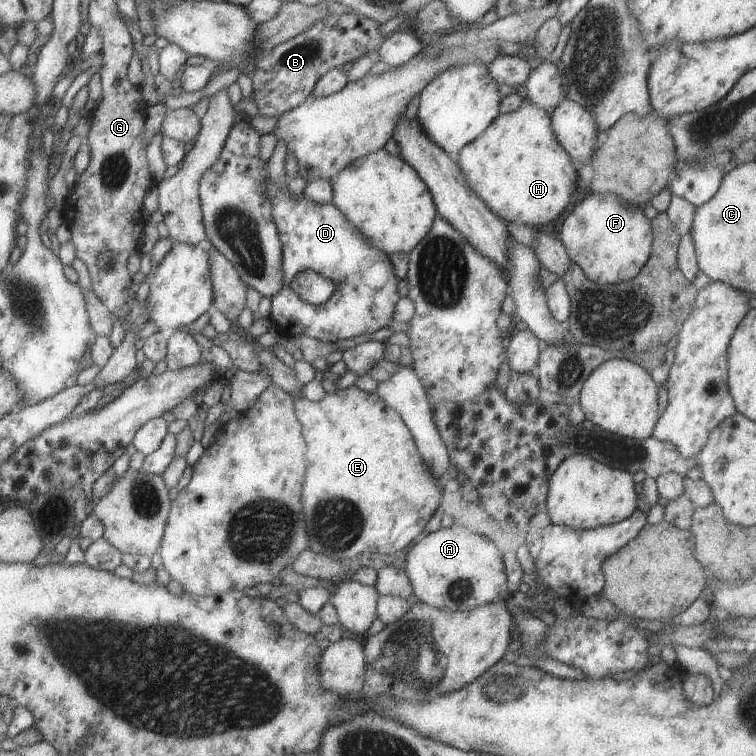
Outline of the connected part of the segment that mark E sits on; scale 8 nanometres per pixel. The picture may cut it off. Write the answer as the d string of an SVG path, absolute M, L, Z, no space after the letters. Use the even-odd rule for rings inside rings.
M354 384L345 389L336 390L327 393L323 399L318 401L310 401L306 398L293 398L293 406L295 408L295 416L302 426L302 436L305 440L305 460L307 468L305 468L305 478L303 479L303 490L301 490L301 510L303 510L303 520L305 520L305 532L309 536L308 549L315 554L325 554L329 558L337 558L337 560L351 559L354 560L359 554L369 554L369 552L377 552L379 554L390 555L398 553L405 548L415 538L423 532L425 524L429 522L437 506L442 491L442 483L444 479L433 478L427 470L427 466L423 464L421 456L417 454L413 436L409 432L406 424L393 408L389 408L379 396L375 393L360 390Z

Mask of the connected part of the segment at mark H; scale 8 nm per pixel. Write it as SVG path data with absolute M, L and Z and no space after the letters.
M524 102L515 112L499 113L499 116L495 117L495 120L485 128L485 130L474 138L469 144L466 144L461 148L456 160L461 174L463 174L463 180L467 181L469 190L487 206L487 208L496 214L502 221L509 222L509 224L515 224L515 226L530 226L542 229L547 222L555 220L567 204L573 200L575 195L575 186L577 186L578 173L576 172L577 166L571 160L571 157L563 150L563 147L557 142L553 131L551 130L550 115L545 112L545 109L535 106L533 103Z

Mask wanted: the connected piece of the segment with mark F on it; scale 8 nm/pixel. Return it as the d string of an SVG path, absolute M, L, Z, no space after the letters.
M588 193L563 223L559 238L569 260L595 284L605 286L627 282L639 274L649 258L652 245L650 220L643 215L643 207L619 198L613 193Z

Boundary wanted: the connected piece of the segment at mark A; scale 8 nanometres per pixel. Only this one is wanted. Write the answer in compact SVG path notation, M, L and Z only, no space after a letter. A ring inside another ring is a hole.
M451 525L440 526L417 540L406 554L403 569L419 601L441 610L466 611L513 597L514 592L507 588L503 567L502 555L490 539Z

